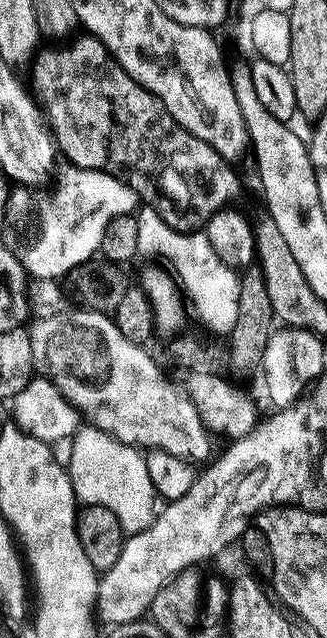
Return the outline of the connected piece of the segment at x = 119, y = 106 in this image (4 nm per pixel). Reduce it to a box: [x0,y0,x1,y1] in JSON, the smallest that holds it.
[29,34,238,232]

